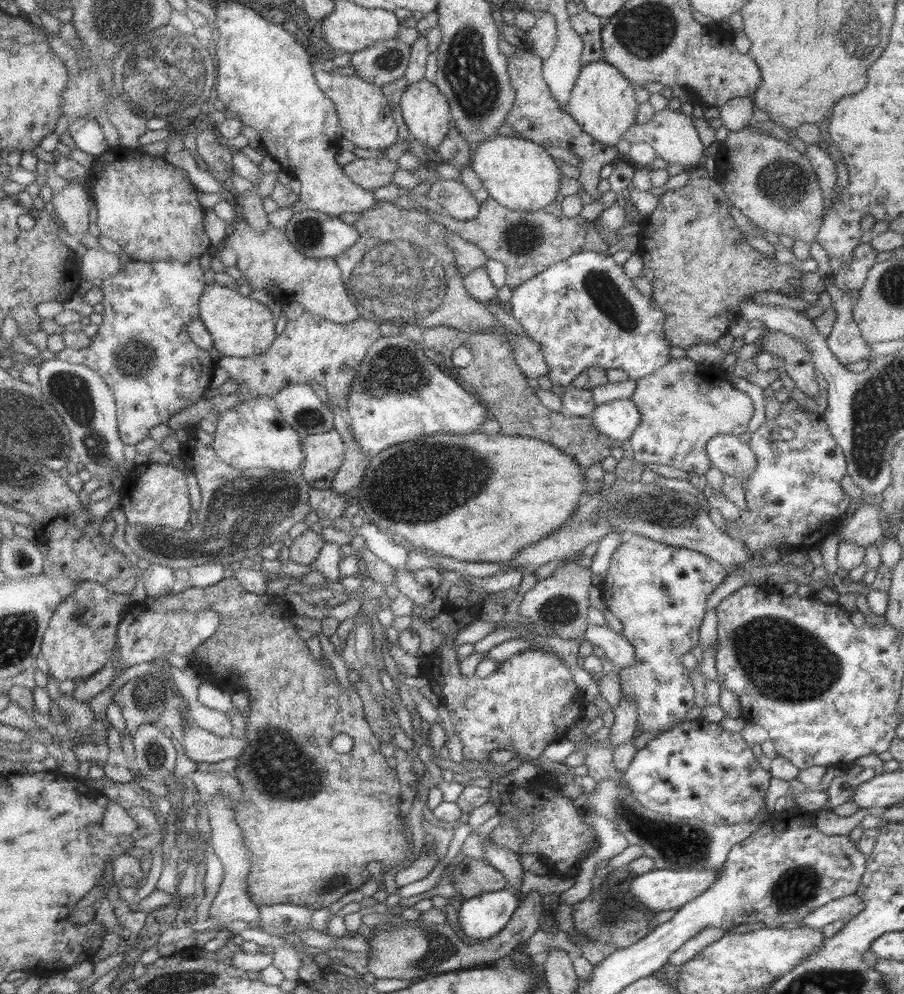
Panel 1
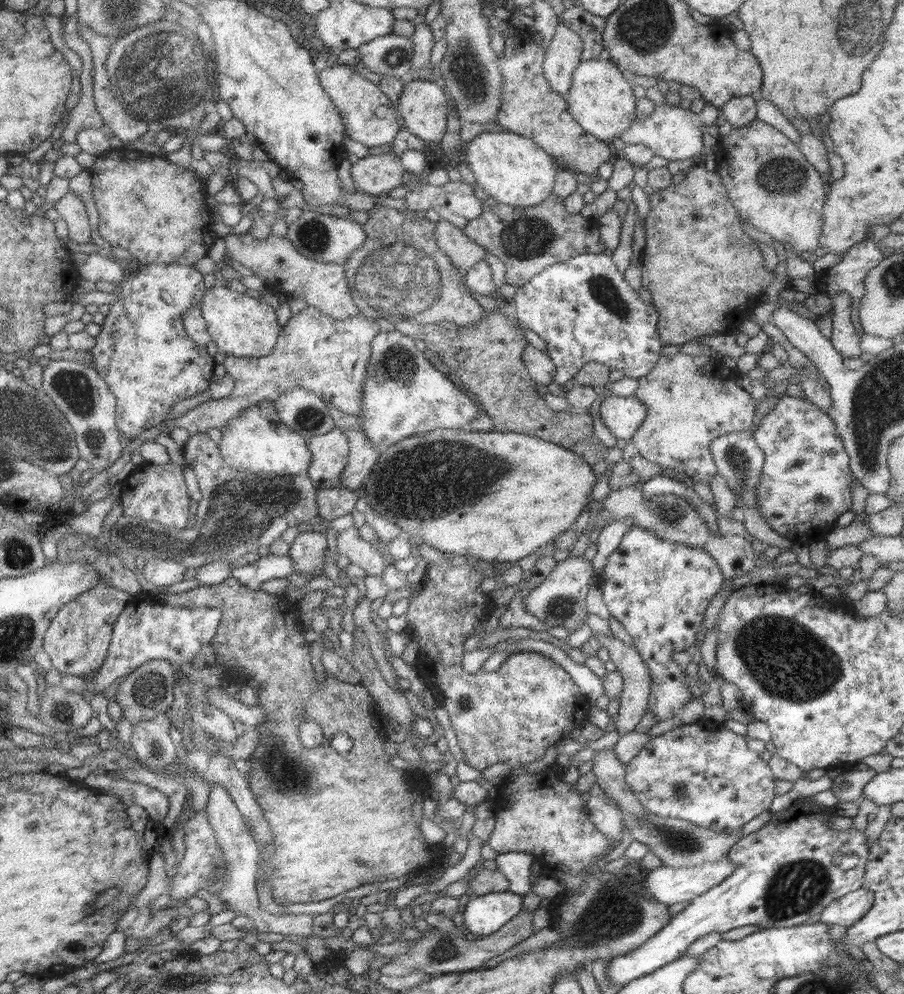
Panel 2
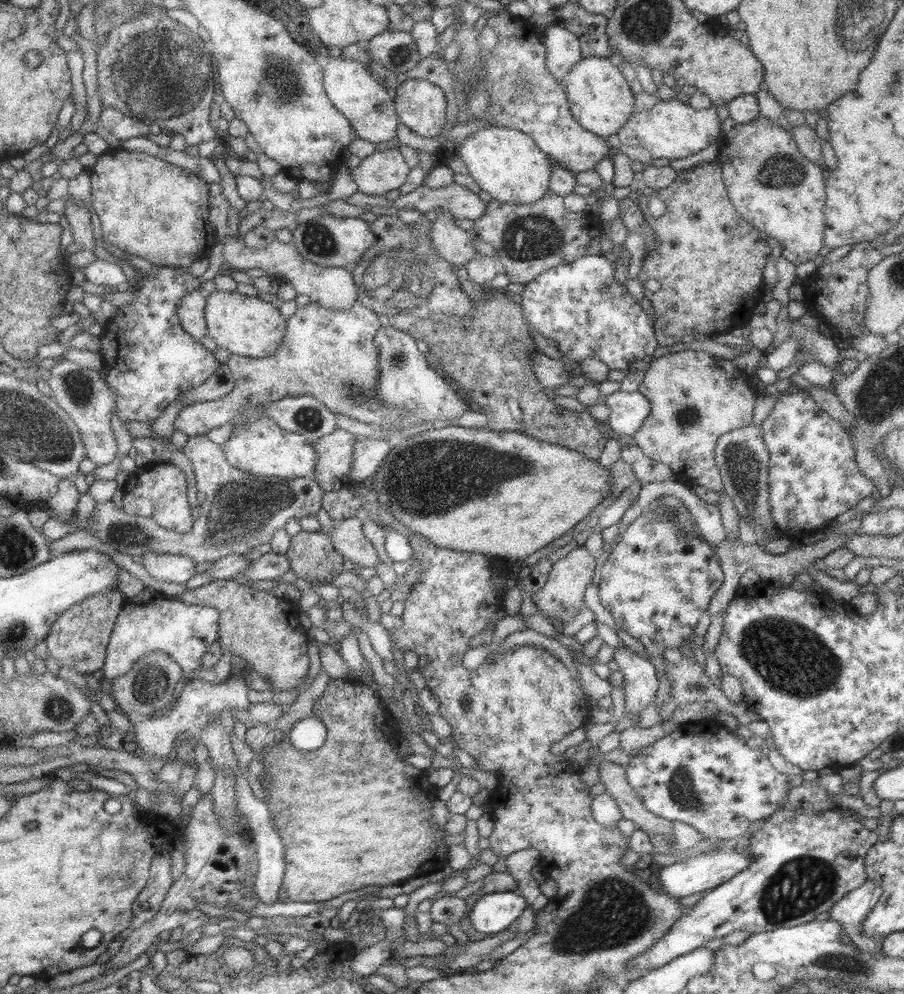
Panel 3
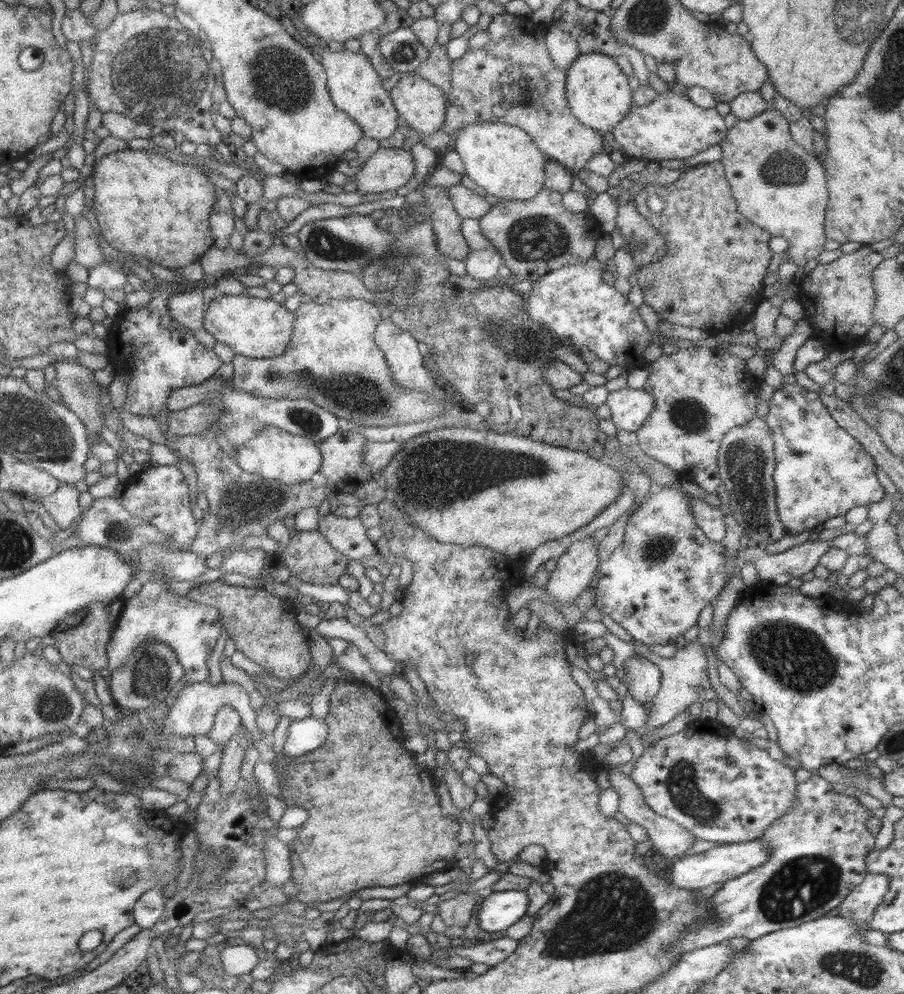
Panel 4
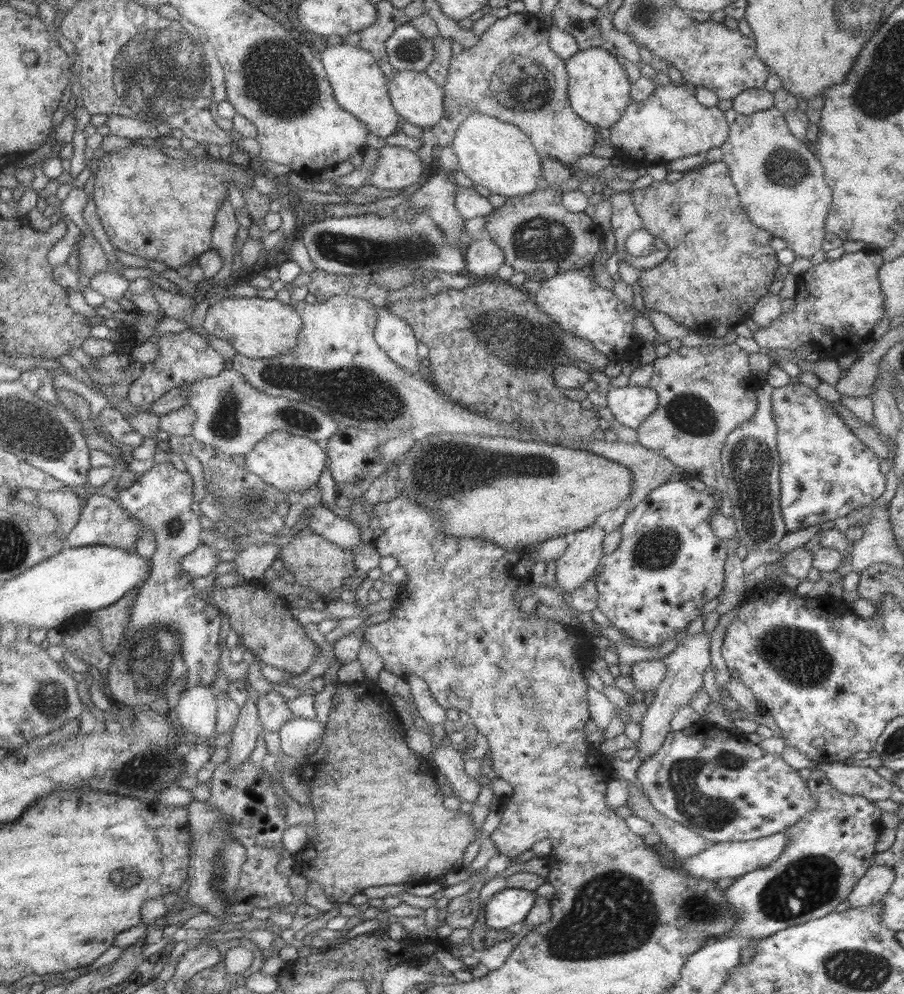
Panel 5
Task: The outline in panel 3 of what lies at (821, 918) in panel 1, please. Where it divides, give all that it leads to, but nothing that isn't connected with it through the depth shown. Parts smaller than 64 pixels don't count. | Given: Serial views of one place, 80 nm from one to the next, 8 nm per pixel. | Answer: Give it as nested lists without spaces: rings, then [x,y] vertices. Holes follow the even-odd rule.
[[[866,881],[847,892],[828,910],[828,918],[841,925],[842,932],[851,939],[855,948],[871,955],[879,955],[881,951],[871,937],[861,934],[860,928],[880,894],[881,887],[877,882]]]

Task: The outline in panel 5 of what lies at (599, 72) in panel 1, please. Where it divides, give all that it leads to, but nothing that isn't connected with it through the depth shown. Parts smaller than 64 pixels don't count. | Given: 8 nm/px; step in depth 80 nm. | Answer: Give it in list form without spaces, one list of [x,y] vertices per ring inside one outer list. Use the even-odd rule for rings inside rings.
[[[599,47],[587,50],[579,49],[564,62],[567,73],[567,94],[571,110],[597,129],[609,129],[630,103],[630,83],[623,66],[619,65],[615,55]]]

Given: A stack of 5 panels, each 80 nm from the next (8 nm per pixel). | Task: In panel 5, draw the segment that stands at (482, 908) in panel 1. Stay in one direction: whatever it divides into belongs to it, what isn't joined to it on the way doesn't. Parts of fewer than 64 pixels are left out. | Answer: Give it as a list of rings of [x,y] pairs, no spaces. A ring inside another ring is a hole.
[[[507,888],[495,892],[484,907],[484,926],[489,929],[512,929],[526,917],[535,893],[522,888]]]

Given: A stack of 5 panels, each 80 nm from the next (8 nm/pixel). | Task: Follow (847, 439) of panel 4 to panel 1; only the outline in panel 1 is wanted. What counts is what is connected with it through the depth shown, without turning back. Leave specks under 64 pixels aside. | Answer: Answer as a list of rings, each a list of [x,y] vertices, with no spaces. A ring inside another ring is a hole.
[[[787,400],[786,404],[781,404],[777,416],[773,419],[765,419],[750,434],[747,444],[755,455],[755,468],[742,484],[745,509],[740,511],[737,519],[727,521],[724,528],[726,531],[721,531],[733,540],[742,542],[751,554],[753,552],[761,553],[765,548],[778,549],[782,544],[789,544],[791,549],[807,551],[819,544],[824,537],[833,534],[844,516],[844,510],[850,499],[840,485],[840,480],[847,474],[845,456],[829,434],[827,424],[822,417]],[[781,428],[789,428],[793,432],[793,437],[783,440],[779,433]]]

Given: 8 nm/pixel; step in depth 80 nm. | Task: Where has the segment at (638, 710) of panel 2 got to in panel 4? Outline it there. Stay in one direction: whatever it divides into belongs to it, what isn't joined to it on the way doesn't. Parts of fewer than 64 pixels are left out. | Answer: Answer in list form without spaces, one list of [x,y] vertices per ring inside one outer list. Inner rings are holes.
[[[631,657],[623,661],[624,678],[622,684],[635,702],[652,702],[660,687],[660,670],[656,664],[643,657]]]

